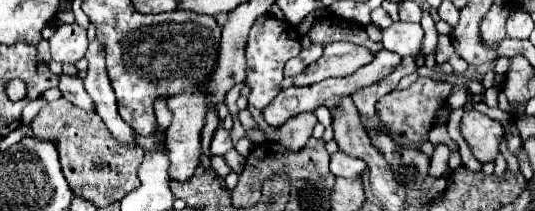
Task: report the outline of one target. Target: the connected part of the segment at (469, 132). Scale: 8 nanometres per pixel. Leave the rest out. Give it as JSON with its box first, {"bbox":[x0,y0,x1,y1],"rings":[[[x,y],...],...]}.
{"bbox":[460,109,504,165],"rings":[[[472,109],[470,113],[464,113],[460,131],[482,165],[496,161],[500,155],[500,143],[504,141],[504,127],[498,121],[492,121],[488,115]]]}

